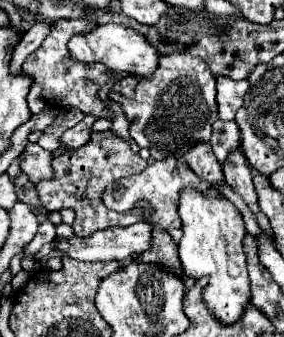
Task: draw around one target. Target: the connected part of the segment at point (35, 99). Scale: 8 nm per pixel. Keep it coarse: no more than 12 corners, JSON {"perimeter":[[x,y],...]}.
{"perimeter":[[30,86],[28,106],[38,114],[46,106],[42,88]]}

